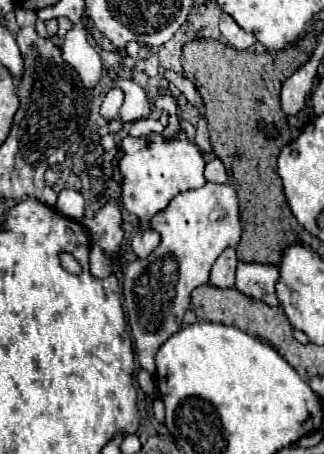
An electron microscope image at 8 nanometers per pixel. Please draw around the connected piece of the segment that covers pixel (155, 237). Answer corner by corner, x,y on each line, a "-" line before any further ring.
146,229
136,235
136,241
132,241
132,251
136,257
148,257
160,243
160,235
152,229

